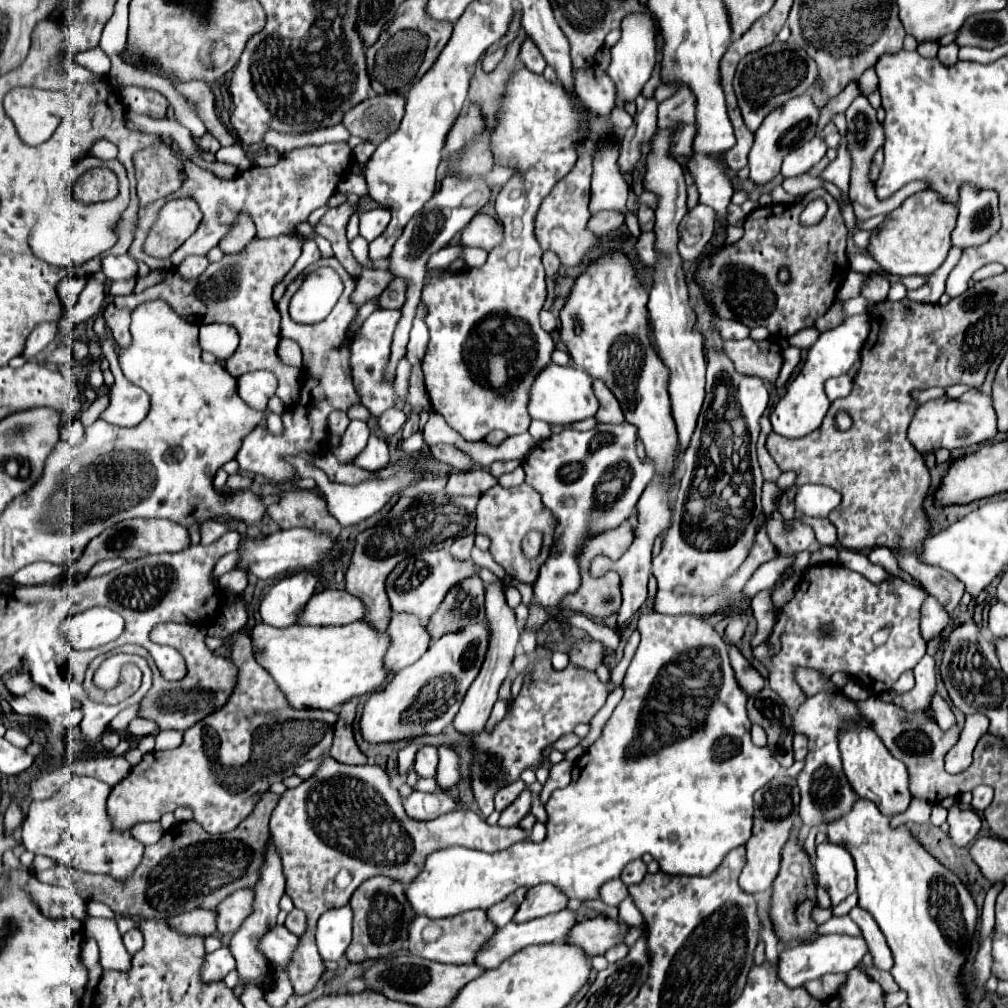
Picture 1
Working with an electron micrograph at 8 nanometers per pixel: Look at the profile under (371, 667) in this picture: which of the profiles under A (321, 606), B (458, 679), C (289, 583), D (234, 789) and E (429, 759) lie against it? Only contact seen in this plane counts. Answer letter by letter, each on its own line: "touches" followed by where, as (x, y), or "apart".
A: touches (328, 625)
B: touches (377, 689)
C: touches (277, 626)
D: touches (277, 685)
E: apart

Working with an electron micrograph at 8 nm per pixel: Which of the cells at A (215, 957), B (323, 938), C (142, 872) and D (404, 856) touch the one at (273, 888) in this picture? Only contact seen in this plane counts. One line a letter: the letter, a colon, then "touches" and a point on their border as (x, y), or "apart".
A: touches (232, 955)
B: apart
C: touches (262, 861)
D: touches (281, 864)

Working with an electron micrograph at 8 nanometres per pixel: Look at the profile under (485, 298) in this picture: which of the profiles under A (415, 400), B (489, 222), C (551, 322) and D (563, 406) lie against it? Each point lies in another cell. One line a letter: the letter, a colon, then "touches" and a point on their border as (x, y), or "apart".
A: touches (425, 385)
B: touches (502, 231)
C: touches (540, 323)
D: touches (530, 390)

